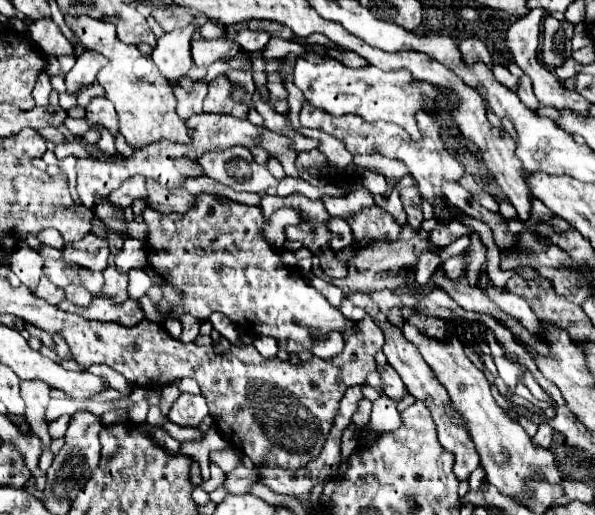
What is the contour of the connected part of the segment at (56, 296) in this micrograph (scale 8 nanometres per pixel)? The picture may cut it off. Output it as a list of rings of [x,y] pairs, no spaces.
[[[45,275],[41,277],[41,281],[39,281],[37,289],[35,289],[35,295],[49,301],[51,305],[57,305],[57,303],[61,303],[65,299],[65,291],[61,287],[57,287],[55,283],[51,283],[49,277],[45,277]]]

